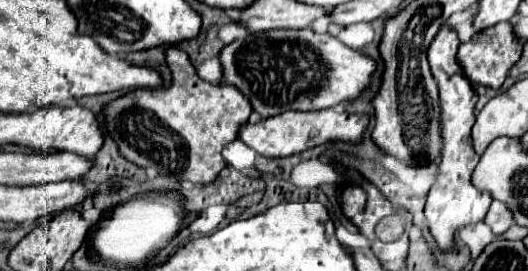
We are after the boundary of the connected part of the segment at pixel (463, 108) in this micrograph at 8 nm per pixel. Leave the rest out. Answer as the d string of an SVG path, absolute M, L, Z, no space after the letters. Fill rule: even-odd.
M442 25L442 31L436 35L436 39L432 41L430 51L428 51L430 69L432 69L436 83L438 83L438 89L440 89L442 155L440 155L440 171L438 171L436 183L432 185L432 189L428 193L424 215L428 219L428 227L434 235L434 239L444 249L454 243L454 233L462 225L482 221L486 217L490 203L492 203L492 195L486 191L478 191L470 181L472 171L476 169L476 165L480 161L480 157L474 155L474 149L470 147L470 143L472 143L470 131L472 131L472 125L476 121L474 107L476 107L478 95L476 95L472 83L468 81L468 77L464 75L462 65L456 57L458 45L460 45L458 35L452 29L448 29L446 25Z

